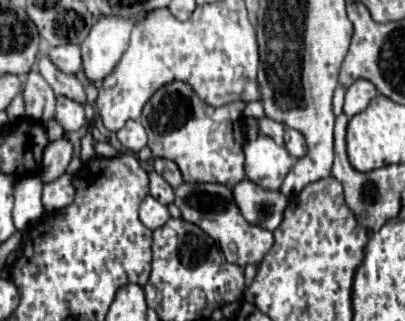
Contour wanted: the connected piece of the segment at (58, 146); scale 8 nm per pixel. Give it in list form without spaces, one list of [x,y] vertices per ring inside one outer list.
[[[60,137],[52,141],[44,149],[44,161],[42,161],[42,183],[50,183],[66,173],[66,167],[70,165],[74,155],[74,145],[68,141],[68,137]]]

